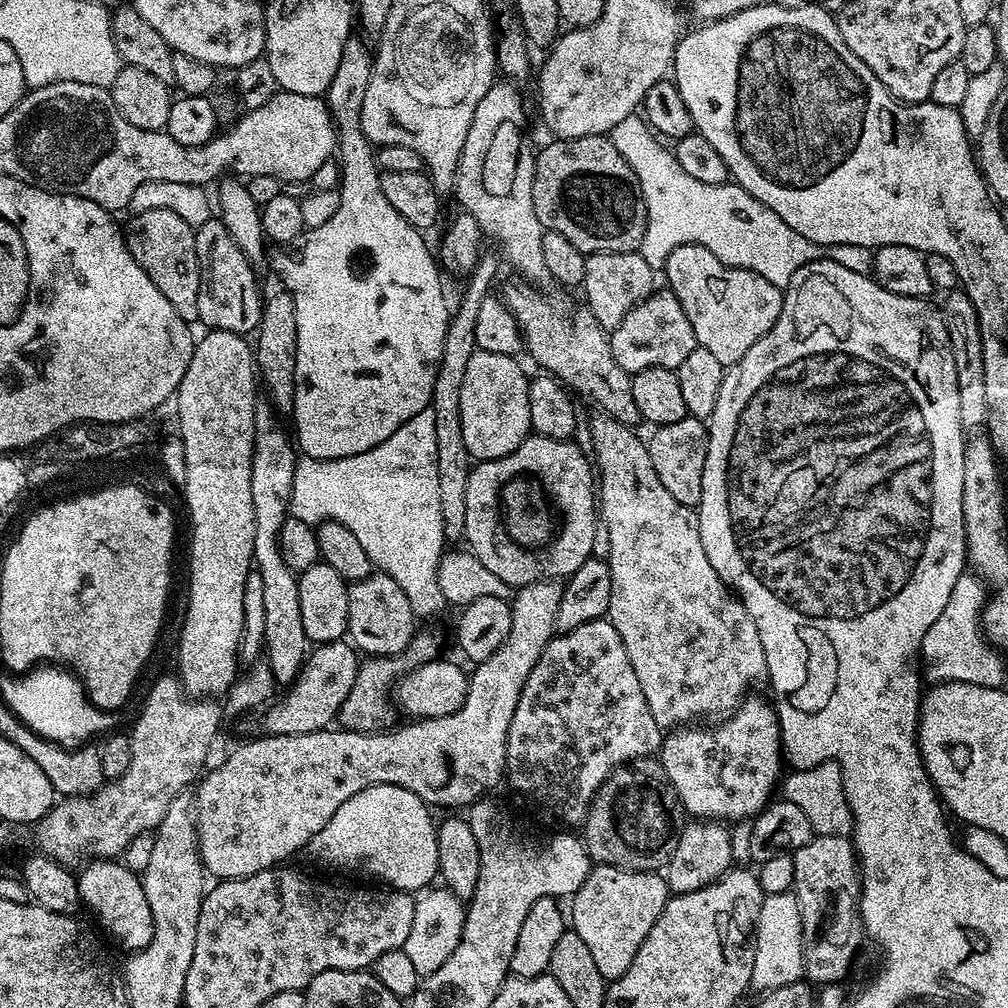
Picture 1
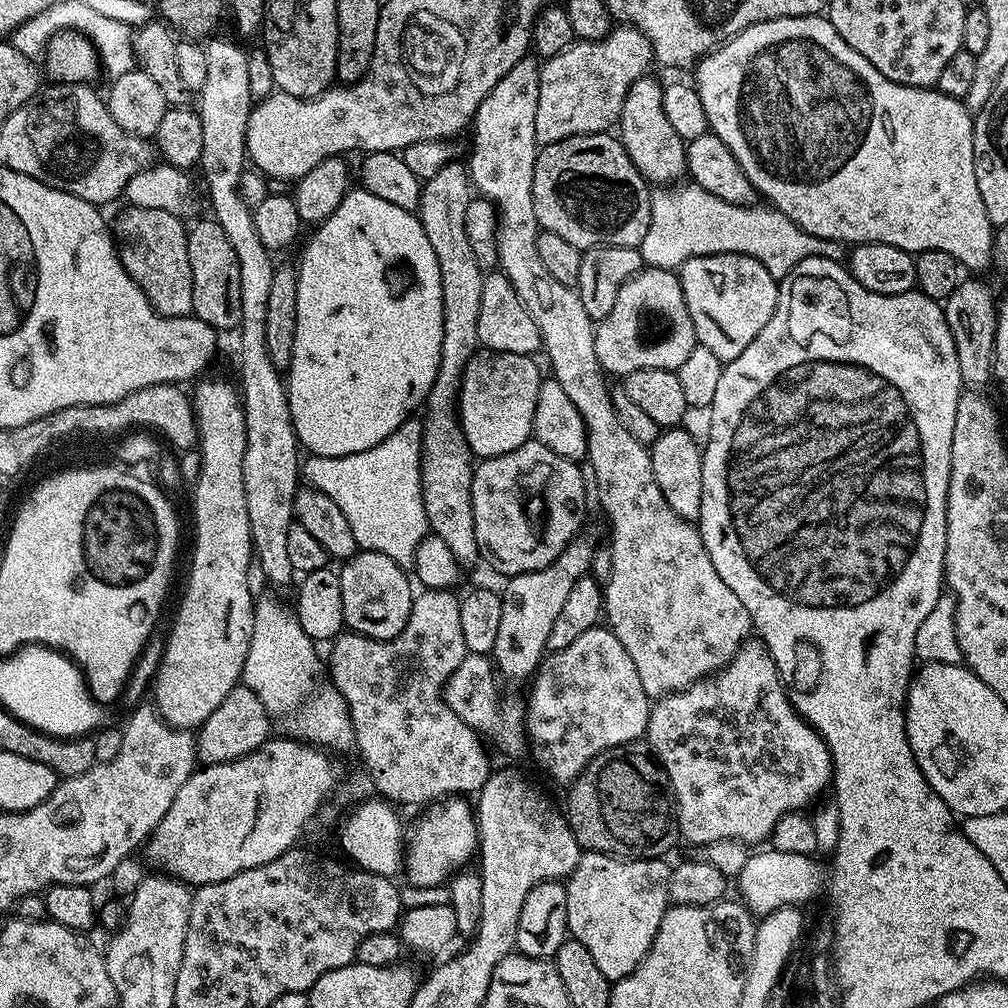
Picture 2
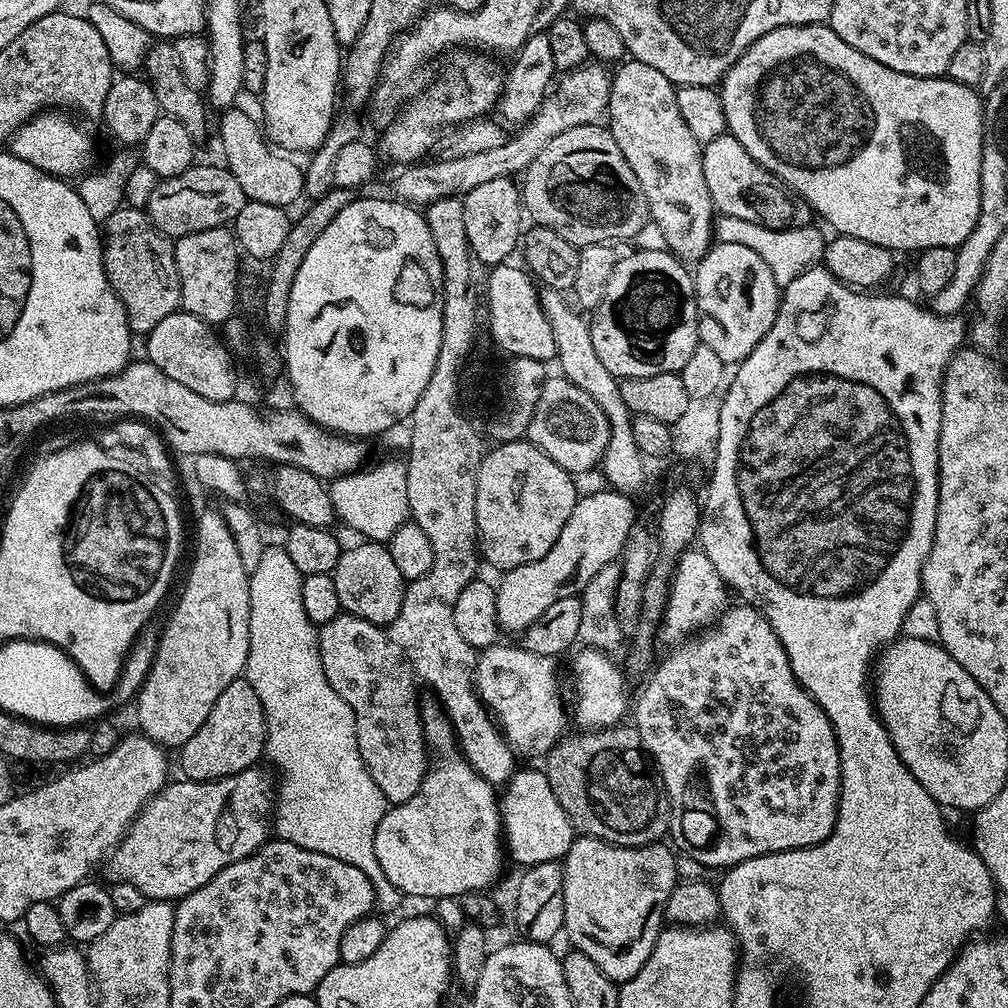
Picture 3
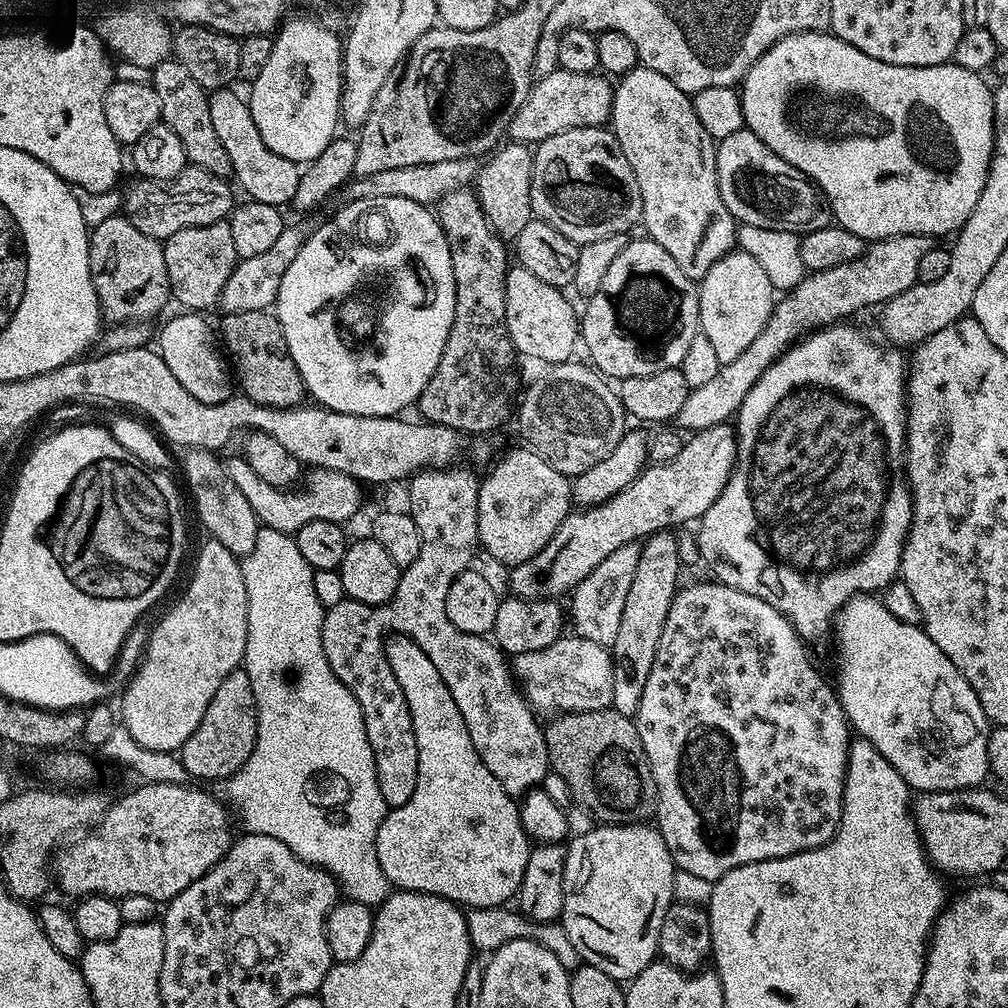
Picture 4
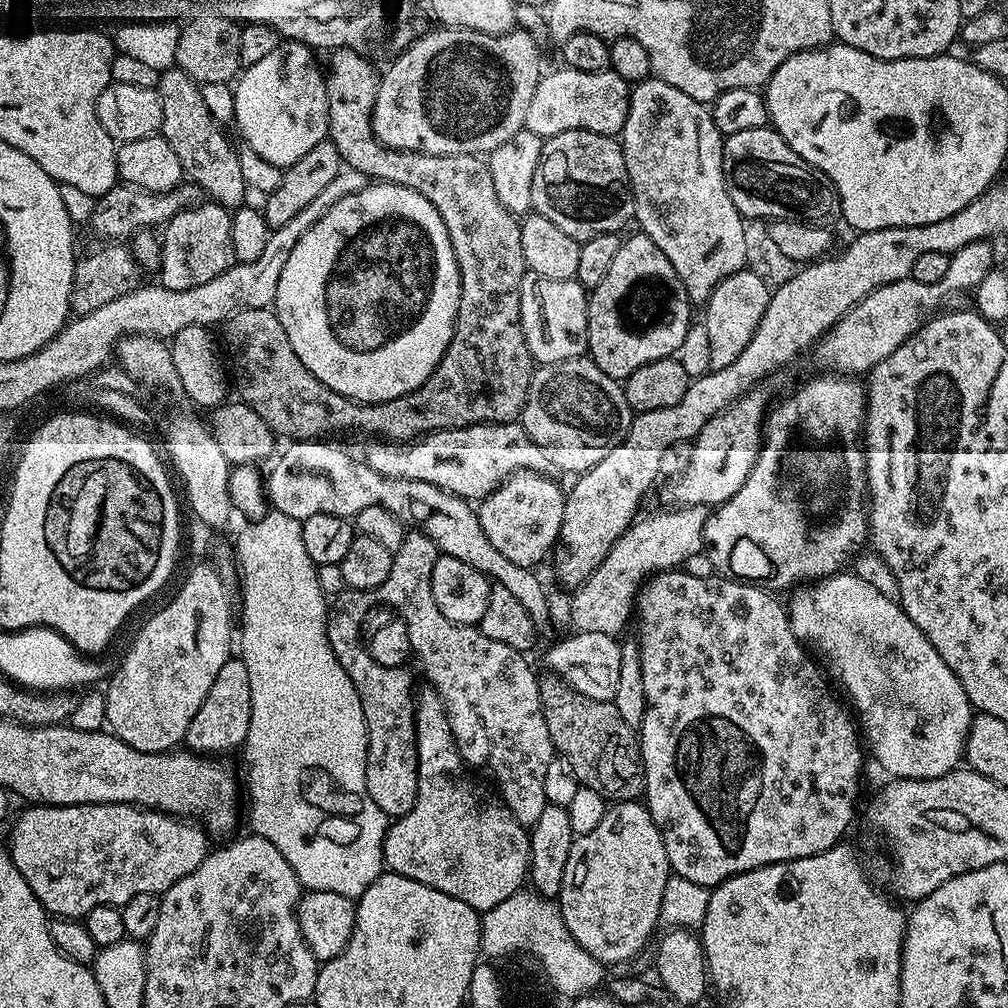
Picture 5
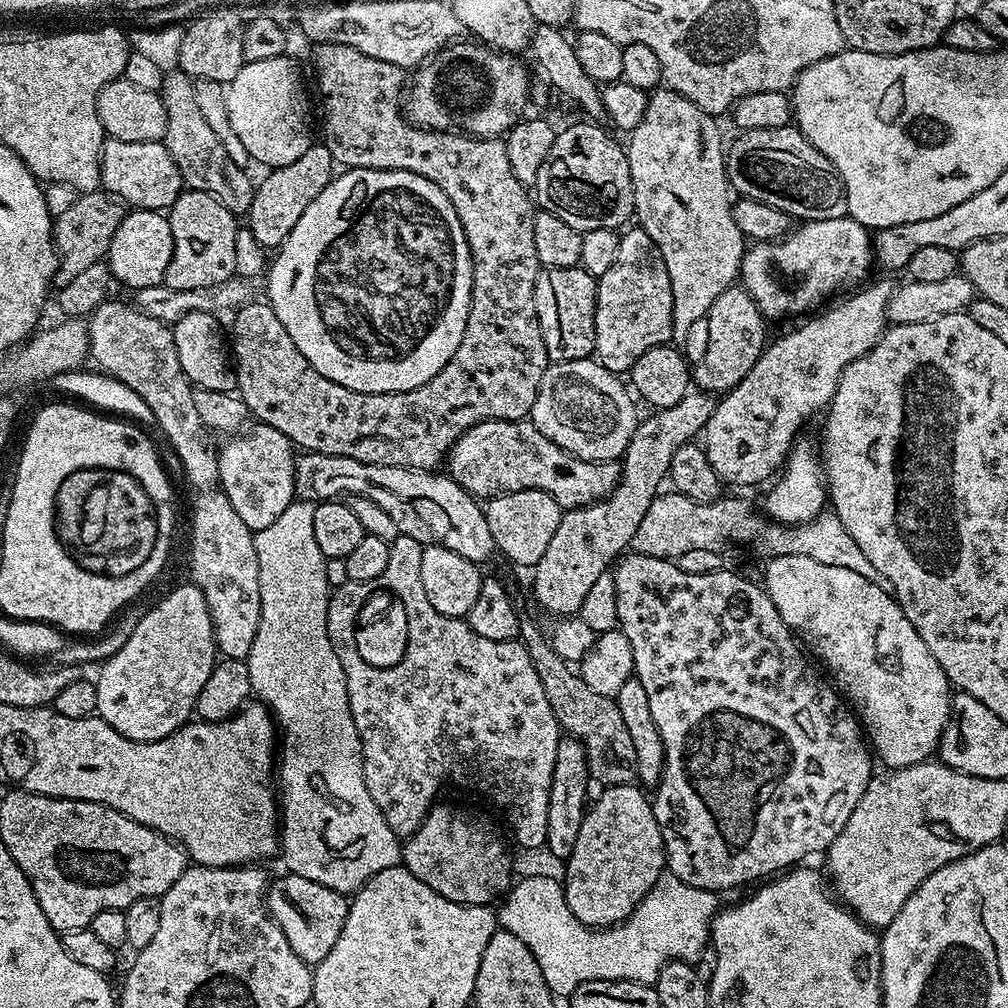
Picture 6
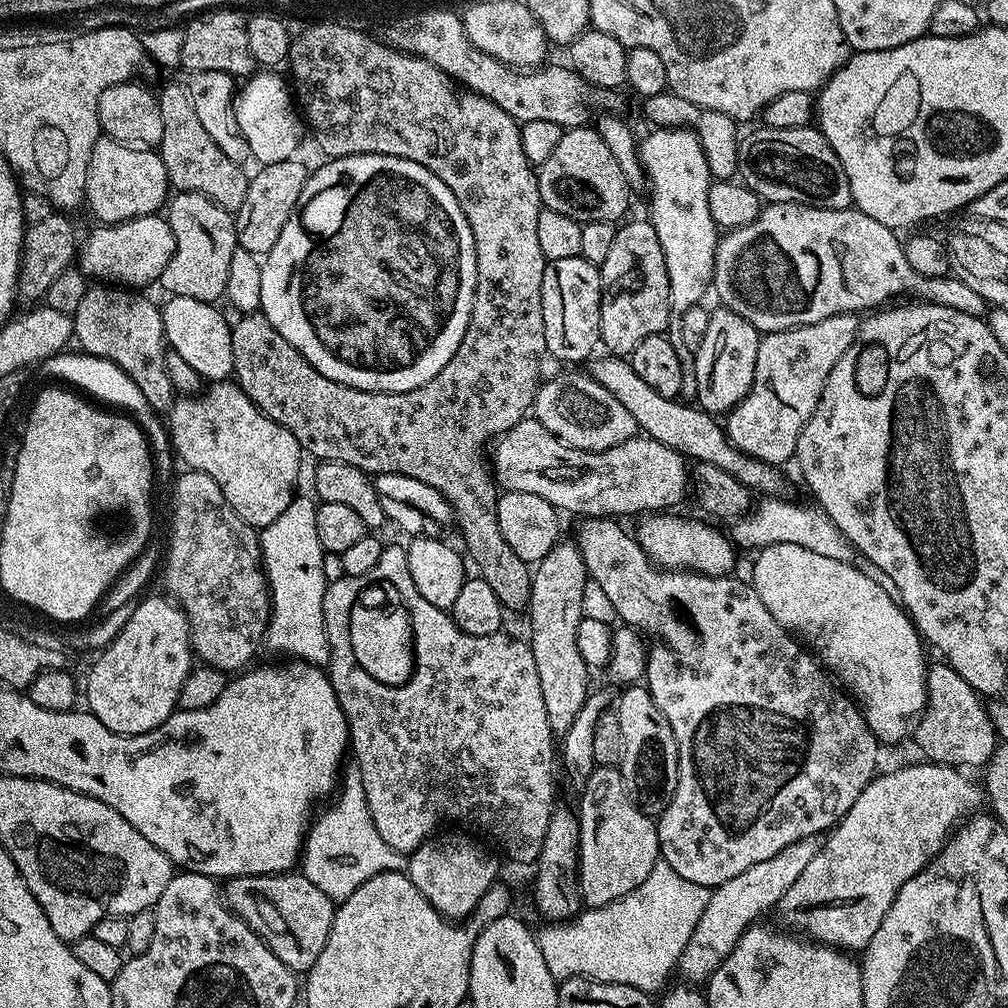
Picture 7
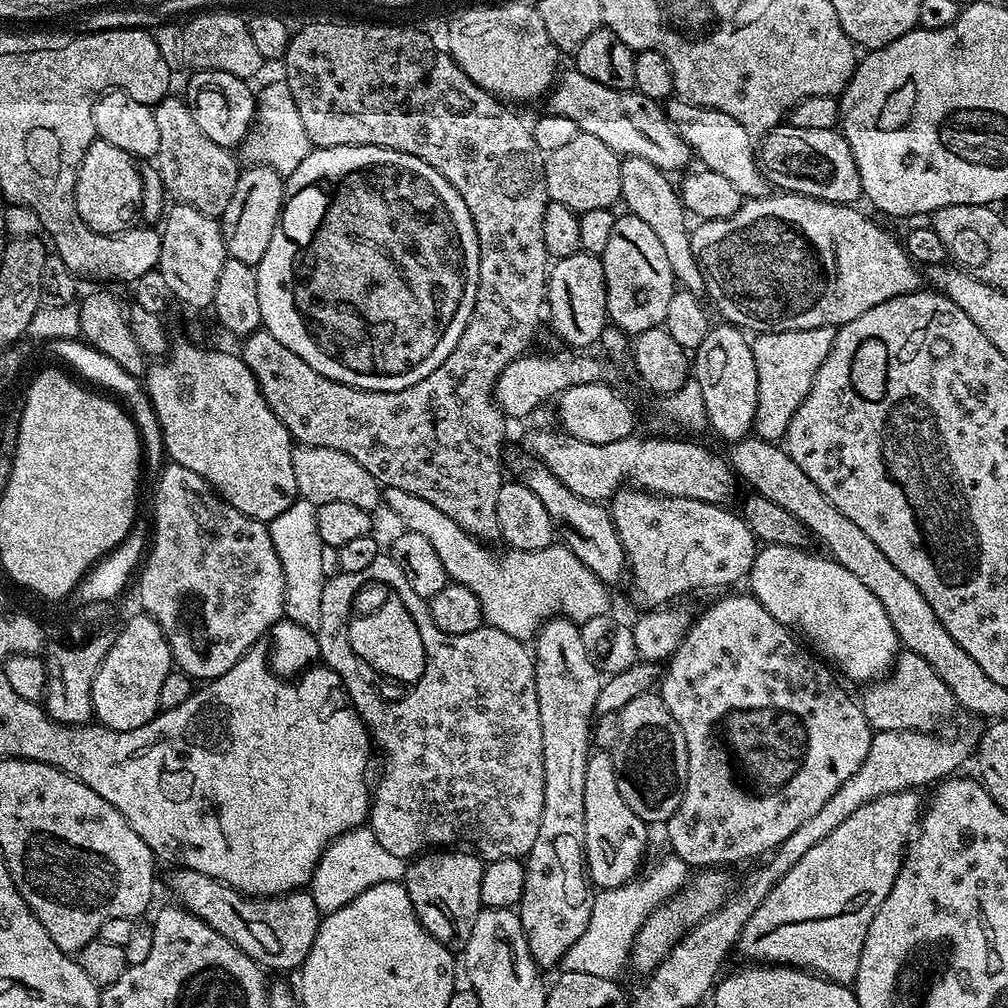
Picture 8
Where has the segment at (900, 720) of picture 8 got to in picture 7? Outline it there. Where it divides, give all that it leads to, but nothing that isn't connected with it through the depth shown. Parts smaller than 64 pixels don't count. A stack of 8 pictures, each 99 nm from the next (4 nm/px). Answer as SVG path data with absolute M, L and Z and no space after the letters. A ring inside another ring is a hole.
M937 662L928 668L928 703L915 721L916 744L933 764L946 764L961 770L983 769L994 754L998 733L985 701L949 664Z

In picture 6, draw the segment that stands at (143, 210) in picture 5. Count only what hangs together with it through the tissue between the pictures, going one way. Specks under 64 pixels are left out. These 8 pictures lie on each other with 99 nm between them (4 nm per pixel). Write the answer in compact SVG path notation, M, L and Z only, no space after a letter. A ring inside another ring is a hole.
M103 190L77 195L74 206L66 214L55 217L52 225L52 242L56 246L56 275L54 284L57 289L66 286L82 274L89 266L101 263L108 255L110 242L121 231L124 220L125 205L115 196L109 196Z

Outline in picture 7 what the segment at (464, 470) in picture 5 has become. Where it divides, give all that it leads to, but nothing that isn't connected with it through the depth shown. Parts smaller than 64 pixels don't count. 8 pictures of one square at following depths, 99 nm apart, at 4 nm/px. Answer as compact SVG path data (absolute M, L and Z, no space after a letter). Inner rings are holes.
M525 418L519 420L518 423L510 430L506 430L501 436L496 437L490 448L490 467L493 477L501 489L505 492L517 492L518 494L538 494L538 498L546 498L546 502L550 502L561 513L573 512L576 518L591 518L593 516L602 516L605 518L624 518L620 516L632 516L635 512L639 514L660 514L665 510L672 510L675 504L680 504L690 492L690 468L686 463L685 457L679 452L670 450L670 446L666 446L657 440L651 440L649 436L637 434L631 436L626 442L622 442L618 446L610 446L610 450L602 450L601 452L587 452L586 450L578 450L574 446L570 446L566 442L562 442L554 434L550 434L550 430L546 430L546 426L542 426L542 422L535 418Z

